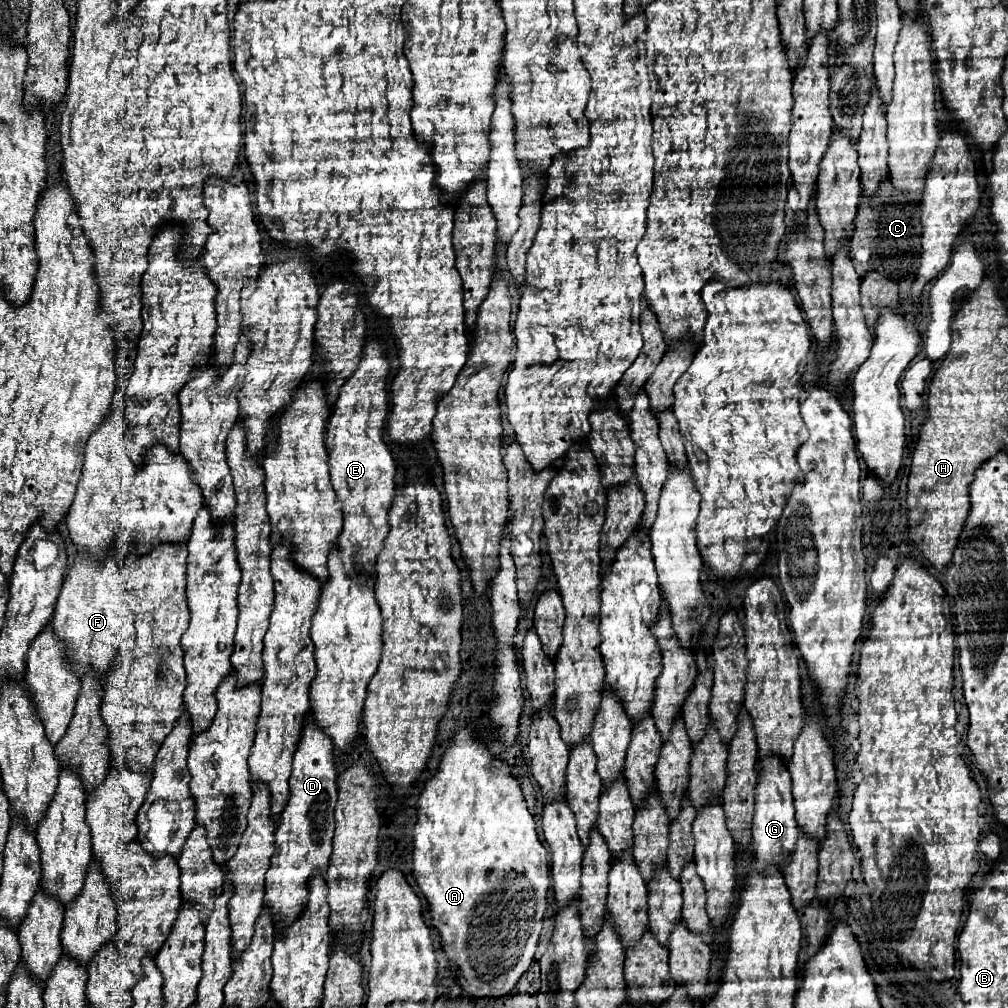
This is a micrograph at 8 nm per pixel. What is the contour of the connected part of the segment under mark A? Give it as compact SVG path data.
M460 728L454 740L450 742L448 752L442 758L440 770L426 782L420 798L418 798L418 822L414 826L414 880L422 892L422 896L428 900L432 924L440 934L442 950L448 956L450 968L456 970L458 978L456 982L462 986L464 998L500 998L510 994L510 990L518 984L520 976L528 970L528 966L534 960L538 936L542 930L542 918L546 912L546 892L550 886L550 872L548 872L548 852L540 844L534 818L530 816L526 808L526 800L520 790L520 782L510 774L510 768L504 762L498 762L492 758L488 748L474 738L474 732L470 728Z

